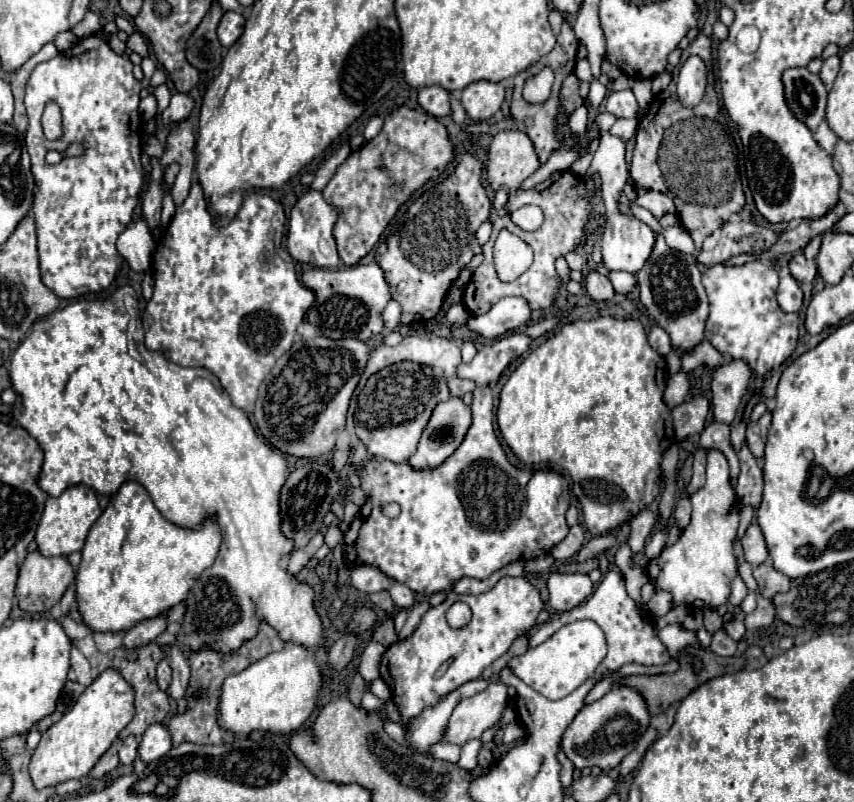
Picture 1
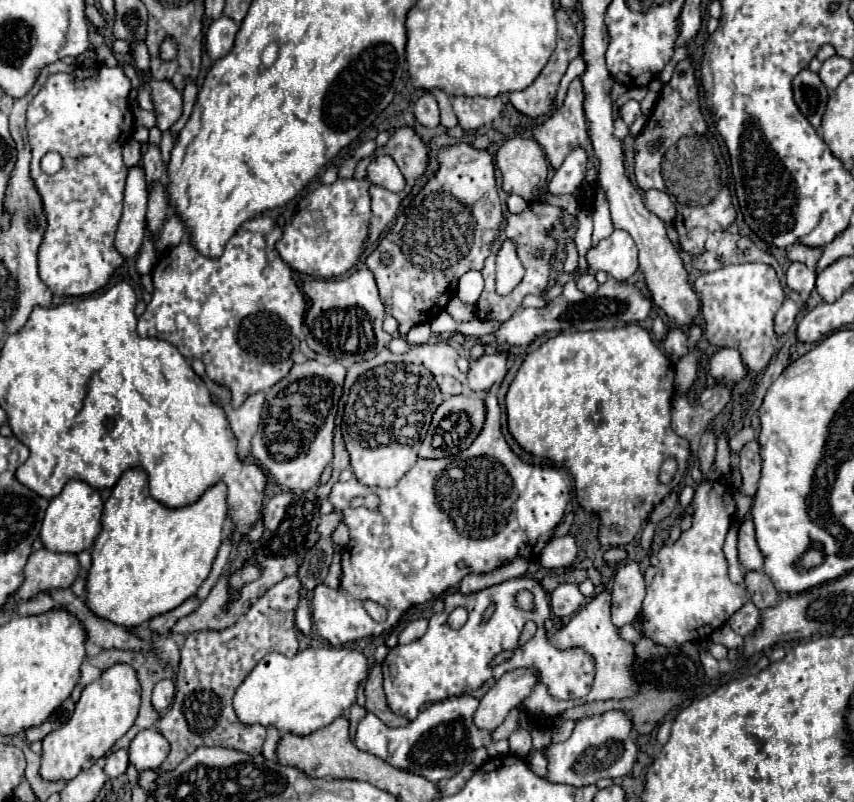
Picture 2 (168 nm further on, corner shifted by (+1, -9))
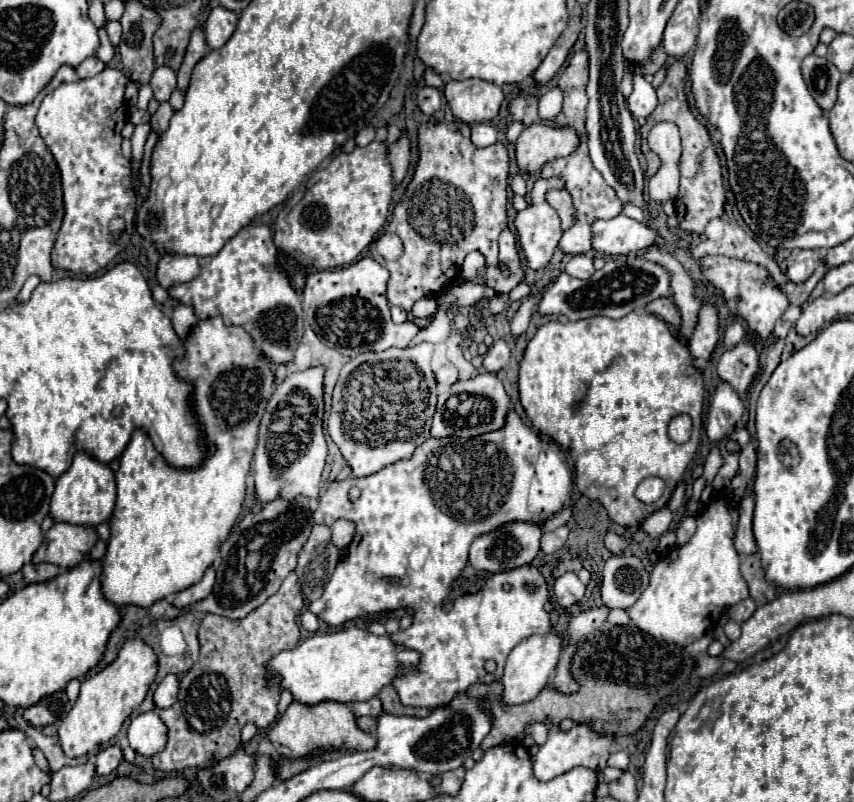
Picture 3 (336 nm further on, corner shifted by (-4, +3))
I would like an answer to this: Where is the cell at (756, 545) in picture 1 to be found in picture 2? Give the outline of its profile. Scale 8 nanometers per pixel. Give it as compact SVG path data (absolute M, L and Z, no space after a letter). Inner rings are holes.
M746 518L738 530L738 556L740 556L740 564L746 572L762 570L762 566L764 566L764 556L756 544L754 524L750 518Z

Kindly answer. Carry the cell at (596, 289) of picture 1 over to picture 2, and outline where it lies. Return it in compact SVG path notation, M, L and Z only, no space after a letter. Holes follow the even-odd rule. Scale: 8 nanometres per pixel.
M586 272L580 280L578 280L578 288L584 292L584 294L594 294L596 290L598 290L598 282L596 282L596 278L594 278L594 274L592 272Z

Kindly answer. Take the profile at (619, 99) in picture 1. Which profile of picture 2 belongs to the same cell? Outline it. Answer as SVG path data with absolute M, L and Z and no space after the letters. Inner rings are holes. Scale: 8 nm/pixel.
M628 100L626 104L622 104L622 106L618 108L618 116L620 116L628 126L630 126L640 114L642 114L642 112L640 112L640 106L638 106L636 100Z

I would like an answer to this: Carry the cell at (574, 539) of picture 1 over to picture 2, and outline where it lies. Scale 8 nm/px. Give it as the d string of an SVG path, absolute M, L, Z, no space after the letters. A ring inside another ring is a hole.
M568 534L562 538L552 538L540 554L540 564L544 568L564 568L574 562L576 554L578 554L578 546L574 536Z

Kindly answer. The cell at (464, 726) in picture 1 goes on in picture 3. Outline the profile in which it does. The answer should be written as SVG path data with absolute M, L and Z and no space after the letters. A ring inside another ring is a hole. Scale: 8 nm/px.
M551 628L551 632L547 632L547 634L535 634L535 636L523 638L511 650L507 664L505 664L505 674L501 678L501 682L505 686L503 702L523 704L523 702L533 700L547 686L547 682L549 682L549 678L551 678L551 674L559 662L561 650L563 650L563 636L555 628Z

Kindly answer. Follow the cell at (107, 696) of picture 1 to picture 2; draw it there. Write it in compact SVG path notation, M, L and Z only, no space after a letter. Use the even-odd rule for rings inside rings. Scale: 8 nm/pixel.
M116 664L108 668L96 682L82 690L72 718L60 730L50 732L42 740L40 776L48 782L68 782L82 770L88 770L96 760L106 756L118 738L130 730L138 716L138 708L140 684L136 680L134 668L128 664Z

